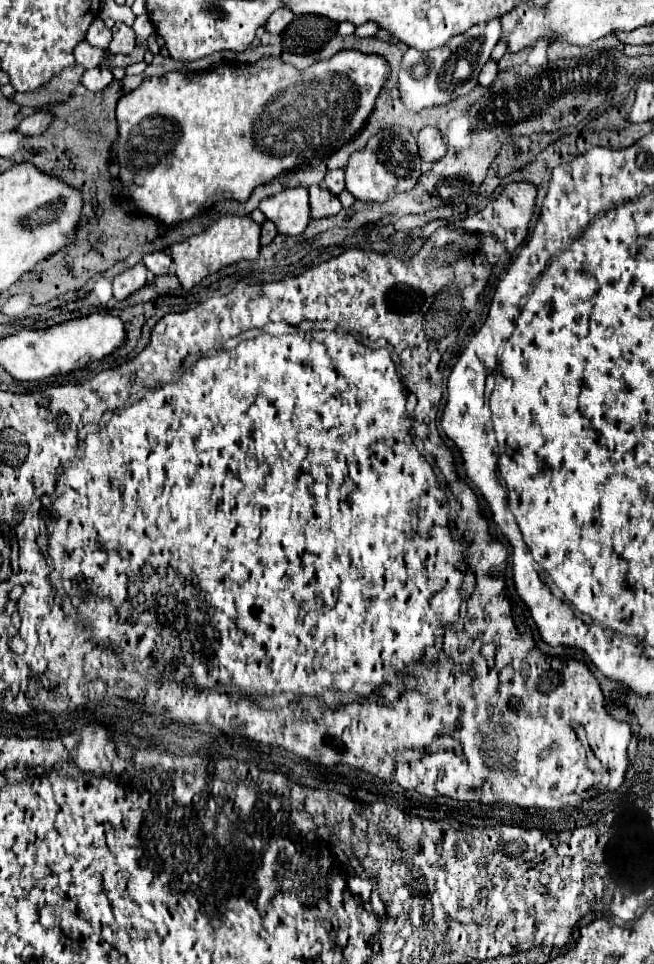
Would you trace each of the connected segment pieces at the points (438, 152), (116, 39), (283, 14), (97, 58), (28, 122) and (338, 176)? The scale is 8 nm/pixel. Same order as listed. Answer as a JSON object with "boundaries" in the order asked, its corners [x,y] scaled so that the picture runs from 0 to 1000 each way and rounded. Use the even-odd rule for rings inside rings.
{"boundaries":[[[[665,132],[644,134],[641,142],[638,142],[638,150],[641,150],[644,167],[665,169],[668,165],[674,165],[680,161],[680,150],[674,146],[674,138]]],[[[176,24],[173,26],[173,43],[167,47],[167,53],[173,57],[179,57],[179,55],[197,57],[197,55],[203,55],[206,47],[209,47],[209,40],[206,40],[203,30],[194,28],[194,26],[188,26],[188,24]]],[[[430,7],[430,9],[424,9],[424,11],[411,18],[411,22],[408,22],[408,32],[417,34],[417,36],[427,36],[448,20],[451,20],[451,13],[445,13],[445,9],[439,9],[439,7]]],[[[124,43],[115,49],[115,65],[124,67],[130,74],[136,74],[142,70],[151,70],[154,67],[154,59],[157,59],[157,51],[145,51],[133,43]]],[[[60,115],[60,117],[50,117],[47,121],[35,123],[29,130],[26,130],[26,136],[32,136],[35,140],[63,140],[66,136],[72,136],[72,132],[81,128],[81,119],[78,117],[69,117],[69,115]]],[[[524,175],[503,177],[503,179],[497,182],[497,194],[503,196],[503,200],[518,202],[518,200],[528,196],[528,184],[524,184]]]]}

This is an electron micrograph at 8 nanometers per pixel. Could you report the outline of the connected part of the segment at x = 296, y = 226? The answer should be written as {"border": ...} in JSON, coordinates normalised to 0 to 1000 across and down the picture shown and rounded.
{"border":[[[463,194],[436,196],[417,204],[399,209],[396,217],[420,231],[430,244],[457,244],[469,238],[472,223],[472,200]]]}

